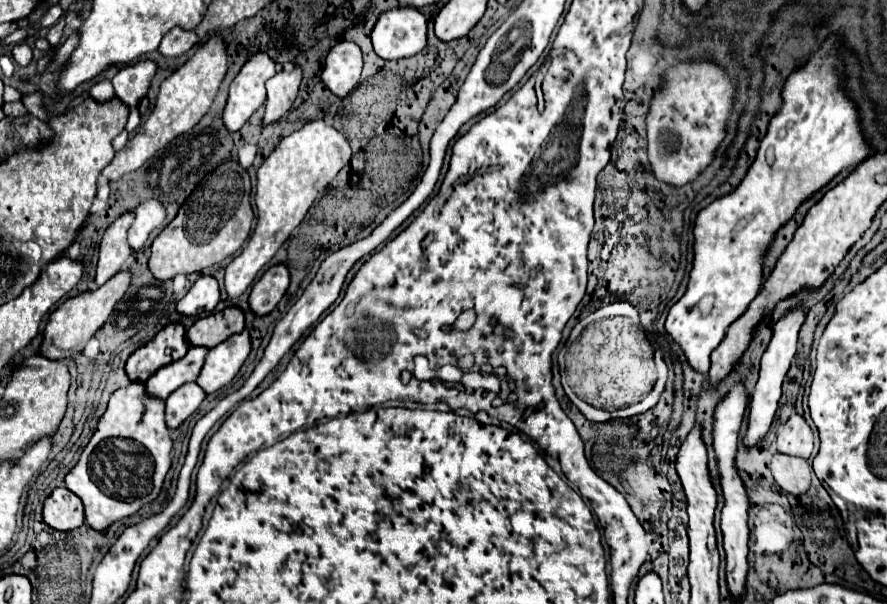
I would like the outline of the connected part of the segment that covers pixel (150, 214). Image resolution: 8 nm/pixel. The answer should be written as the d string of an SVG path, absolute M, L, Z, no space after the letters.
M158 200L142 202L136 208L136 220L128 230L128 244L130 244L132 252L138 252L144 248L144 244L152 236L152 232L162 228L164 218L166 218L166 210L164 210L164 204Z

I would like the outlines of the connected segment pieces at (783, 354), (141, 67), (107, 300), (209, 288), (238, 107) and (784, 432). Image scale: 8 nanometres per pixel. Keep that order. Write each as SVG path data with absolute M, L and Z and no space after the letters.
M794 308L792 312L788 312L782 320L778 320L778 324L774 326L774 336L770 346L766 348L764 356L762 356L762 364L760 364L760 378L756 384L756 390L752 394L750 400L750 414L748 414L748 430L742 434L742 444L746 448L756 446L770 430L772 422L774 422L774 414L778 408L778 400L782 396L782 380L790 368L790 362L796 354L796 340L798 340L798 330L804 322L804 310L802 308Z
M146 60L146 62L138 62L138 64L130 64L130 66L124 66L114 78L112 78L112 84L114 84L114 90L116 90L116 98L120 98L120 102L124 102L130 110L130 116L128 116L128 132L134 132L140 124L140 114L138 114L138 102L148 94L148 88L150 88L150 82L156 74L156 66L152 60Z
M120 272L114 278L110 278L104 286L96 288L94 292L84 292L80 296L66 300L48 318L48 324L44 328L44 344L40 346L40 354L50 360L66 360L72 354L82 352L86 342L100 330L100 326L112 314L116 302L124 296L128 286L130 286L130 272Z
M200 276L188 294L176 304L176 312L182 316L210 314L220 302L218 282L212 276Z
M264 52L252 56L242 66L238 76L230 84L228 102L222 112L224 126L228 126L228 130L238 132L246 124L246 120L266 102L264 84L274 74L274 60Z
M792 414L790 420L778 432L776 452L808 460L812 456L812 448L814 448L814 434L810 426L800 414Z

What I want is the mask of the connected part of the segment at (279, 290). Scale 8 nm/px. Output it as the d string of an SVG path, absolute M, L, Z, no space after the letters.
M276 264L268 268L268 272L264 272L264 276L252 286L252 292L248 298L248 304L254 316L270 314L286 294L288 284L290 284L290 274L284 264Z

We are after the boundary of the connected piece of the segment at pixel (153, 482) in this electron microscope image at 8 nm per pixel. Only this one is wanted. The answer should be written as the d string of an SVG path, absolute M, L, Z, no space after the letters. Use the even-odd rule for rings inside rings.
M130 382L110 396L108 408L84 446L78 464L66 474L66 488L82 500L86 522L98 532L104 532L116 520L128 518L144 504L156 500L172 466L172 438L164 422L164 402L148 400L144 390L144 384ZM114 454L150 454L154 462L116 462L114 472ZM122 468L130 468L130 472Z

